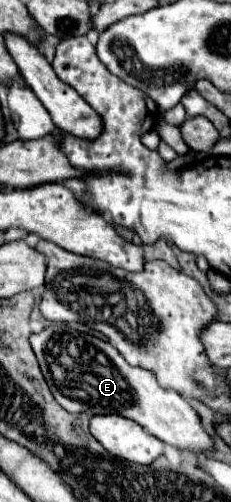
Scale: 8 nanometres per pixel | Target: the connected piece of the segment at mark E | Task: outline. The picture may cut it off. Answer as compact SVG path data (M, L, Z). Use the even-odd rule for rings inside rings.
M49 325L39 333L29 337L31 347L37 355L43 377L55 397L55 401L71 411L71 413L91 413L91 415L109 415L117 413L127 419L143 425L151 435L161 441L189 449L193 453L209 453L213 447L209 435L201 427L197 411L187 403L185 397L177 395L177 391L161 389L157 377L143 367L131 367L123 355L109 343L67 325Z

